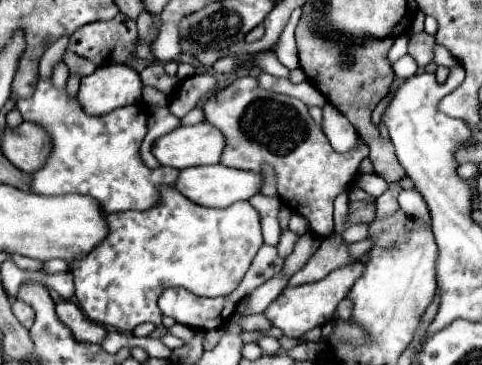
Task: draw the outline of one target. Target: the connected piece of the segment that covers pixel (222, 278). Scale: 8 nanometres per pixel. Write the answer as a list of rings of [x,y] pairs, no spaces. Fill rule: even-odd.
[[[163,187],[161,189],[161,201],[159,205],[155,205],[153,209],[149,211],[123,211],[123,213],[111,213],[107,215],[107,223],[109,223],[109,235],[103,243],[99,243],[85,259],[75,259],[71,265],[69,265],[69,271],[73,273],[73,281],[75,281],[75,297],[81,305],[81,309],[85,311],[87,317],[91,317],[91,321],[95,323],[101,323],[101,325],[111,325],[119,331],[133,331],[137,325],[141,323],[155,323],[157,327],[161,325],[161,311],[157,307],[157,299],[159,295],[169,289],[169,287],[185,287],[189,291],[193,291],[195,295],[203,295],[203,297],[219,297],[219,295],[227,295],[231,293],[243,279],[243,275],[247,273],[253,257],[257,255],[259,247],[263,245],[263,237],[261,237],[261,217],[259,217],[259,211],[249,203],[249,201],[237,201],[225,209],[207,209],[207,207],[199,207],[195,205],[193,201],[189,201],[185,195],[181,195],[177,189],[173,187]]]

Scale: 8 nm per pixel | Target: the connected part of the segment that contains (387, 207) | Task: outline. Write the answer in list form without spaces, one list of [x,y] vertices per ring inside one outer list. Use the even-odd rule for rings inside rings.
[[[399,181],[389,183],[389,189],[377,199],[377,217],[385,217],[385,215],[393,213],[395,207],[399,207],[399,205],[397,205],[397,195],[399,195],[401,191],[403,191],[403,189],[401,189]]]

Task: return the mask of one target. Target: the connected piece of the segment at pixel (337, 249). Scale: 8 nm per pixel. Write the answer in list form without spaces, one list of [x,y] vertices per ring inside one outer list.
[[[333,233],[329,239],[324,239],[316,253],[307,261],[303,269],[295,273],[288,282],[289,287],[295,287],[308,282],[323,279],[332,270],[349,263],[349,249],[340,235]]]

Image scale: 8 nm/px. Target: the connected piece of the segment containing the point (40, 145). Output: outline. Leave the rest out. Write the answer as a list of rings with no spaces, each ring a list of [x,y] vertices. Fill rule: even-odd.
[[[23,123],[17,129],[5,129],[1,141],[3,155],[21,171],[35,173],[47,161],[51,153],[51,139],[47,139],[47,131],[35,123]]]

